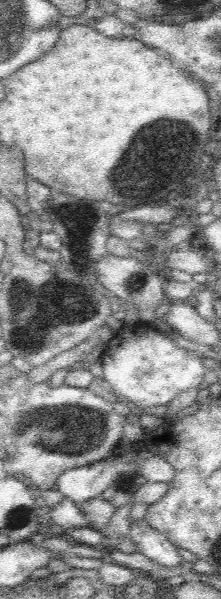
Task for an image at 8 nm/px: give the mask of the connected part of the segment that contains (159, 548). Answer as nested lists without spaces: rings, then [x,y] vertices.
[[[143,519],[136,520],[132,524],[129,539],[136,547],[135,552],[141,552],[144,556],[150,558],[154,564],[168,568],[185,565],[178,551],[179,548],[172,544],[165,534],[146,524]]]

